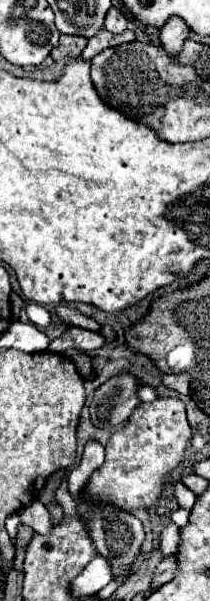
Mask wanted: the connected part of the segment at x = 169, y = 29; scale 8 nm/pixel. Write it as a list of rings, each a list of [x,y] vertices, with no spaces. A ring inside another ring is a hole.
[[[172,16],[160,30],[160,42],[164,50],[170,52],[170,56],[176,56],[182,50],[182,44],[188,38],[188,32],[190,28],[184,24],[184,20],[178,16]]]

